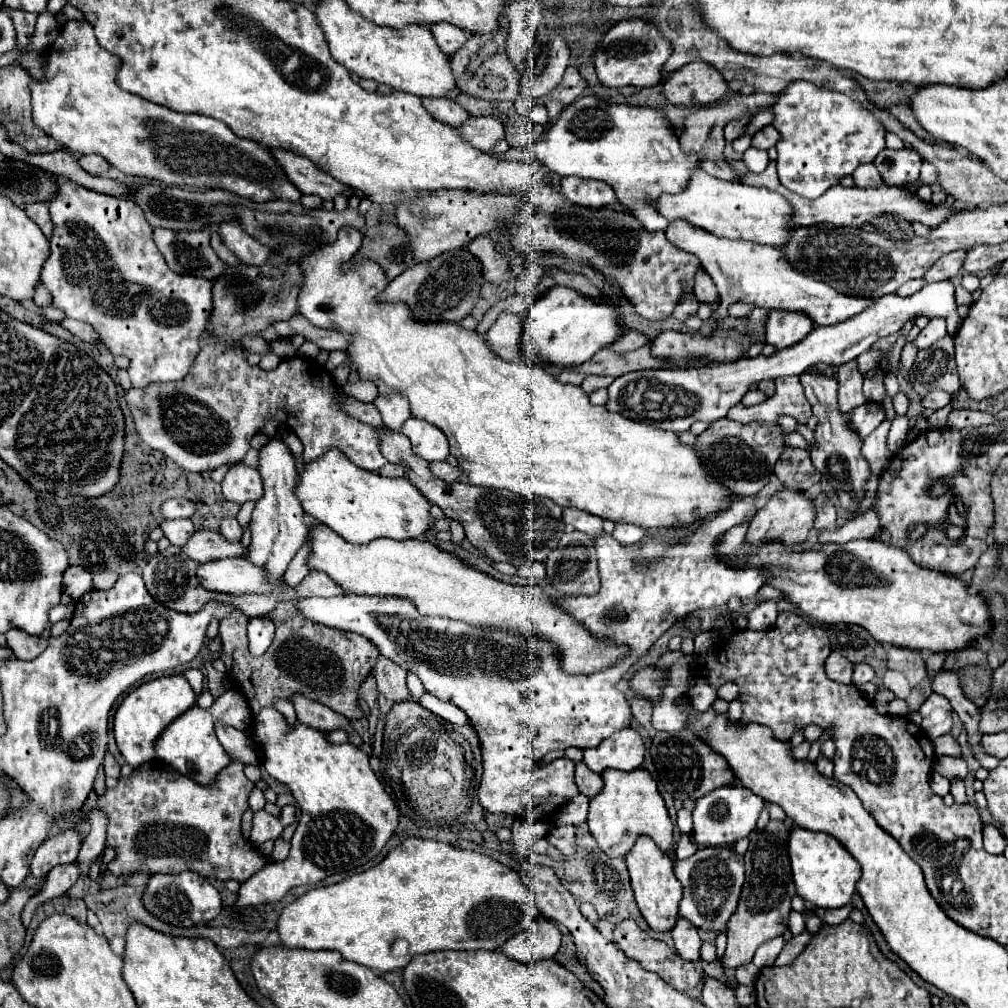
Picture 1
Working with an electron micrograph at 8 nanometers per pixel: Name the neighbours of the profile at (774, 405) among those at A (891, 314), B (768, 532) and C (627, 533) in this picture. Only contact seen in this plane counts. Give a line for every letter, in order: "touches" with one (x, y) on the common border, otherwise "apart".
A: touches (787, 376)
B: apart
C: apart

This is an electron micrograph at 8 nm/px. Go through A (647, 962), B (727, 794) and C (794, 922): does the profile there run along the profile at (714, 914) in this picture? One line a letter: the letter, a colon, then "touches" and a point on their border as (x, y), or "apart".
A: apart
B: touches (714, 845)
C: apart

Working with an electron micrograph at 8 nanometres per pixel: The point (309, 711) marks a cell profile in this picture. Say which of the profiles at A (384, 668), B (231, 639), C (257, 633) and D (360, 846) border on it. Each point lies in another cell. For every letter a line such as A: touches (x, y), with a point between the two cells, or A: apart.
A: apart
B: touches (318, 702)
C: apart
D: touches (312, 727)

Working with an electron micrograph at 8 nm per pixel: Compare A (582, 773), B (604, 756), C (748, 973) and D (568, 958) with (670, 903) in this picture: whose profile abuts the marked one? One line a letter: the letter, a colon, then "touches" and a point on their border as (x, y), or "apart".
A: apart
B: apart
C: apart
D: apart

